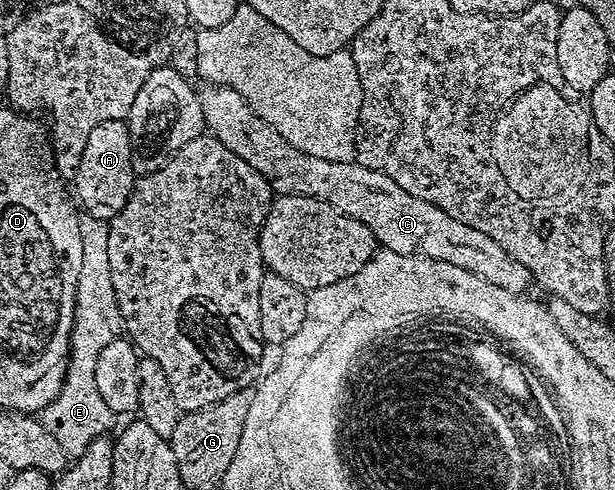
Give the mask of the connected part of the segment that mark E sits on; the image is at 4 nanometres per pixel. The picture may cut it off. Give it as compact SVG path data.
M84 213L80 217L79 227L83 241L83 259L81 260L81 276L76 292L75 329L71 332L69 343L71 365L62 390L45 411L46 417L51 417L49 428L63 441L64 447L71 452L82 451L91 445L94 438L108 433L107 425L111 422L113 411L97 389L95 365L105 344L113 341L121 330L119 304L115 295L113 272L109 266L108 223L94 218L91 214Z

